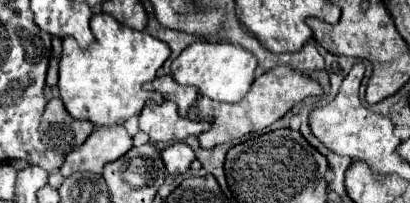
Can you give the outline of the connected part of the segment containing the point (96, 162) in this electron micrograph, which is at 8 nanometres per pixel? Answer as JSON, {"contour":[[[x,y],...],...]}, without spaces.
{"contour":[[[116,123],[108,127],[96,127],[94,133],[90,133],[90,137],[78,149],[66,155],[60,173],[64,177],[76,171],[102,173],[106,163],[126,155],[128,149],[132,149],[132,137],[122,125]]]}

